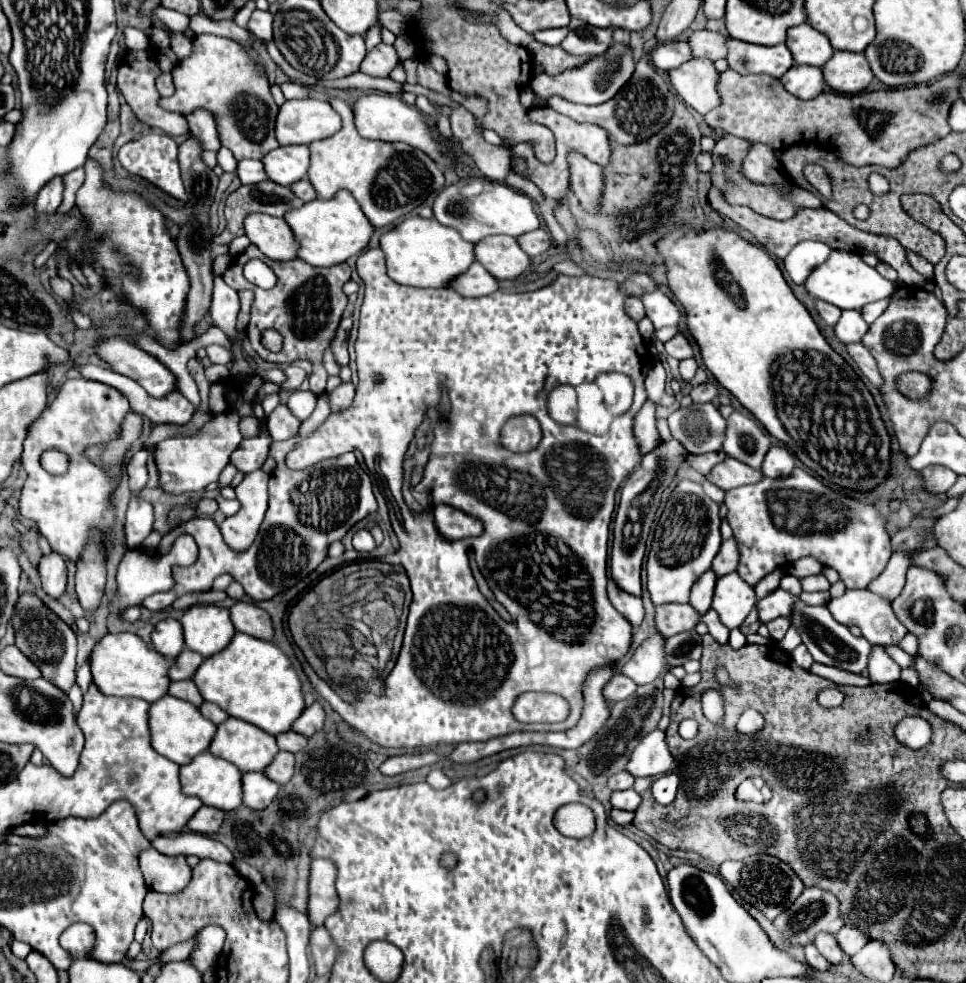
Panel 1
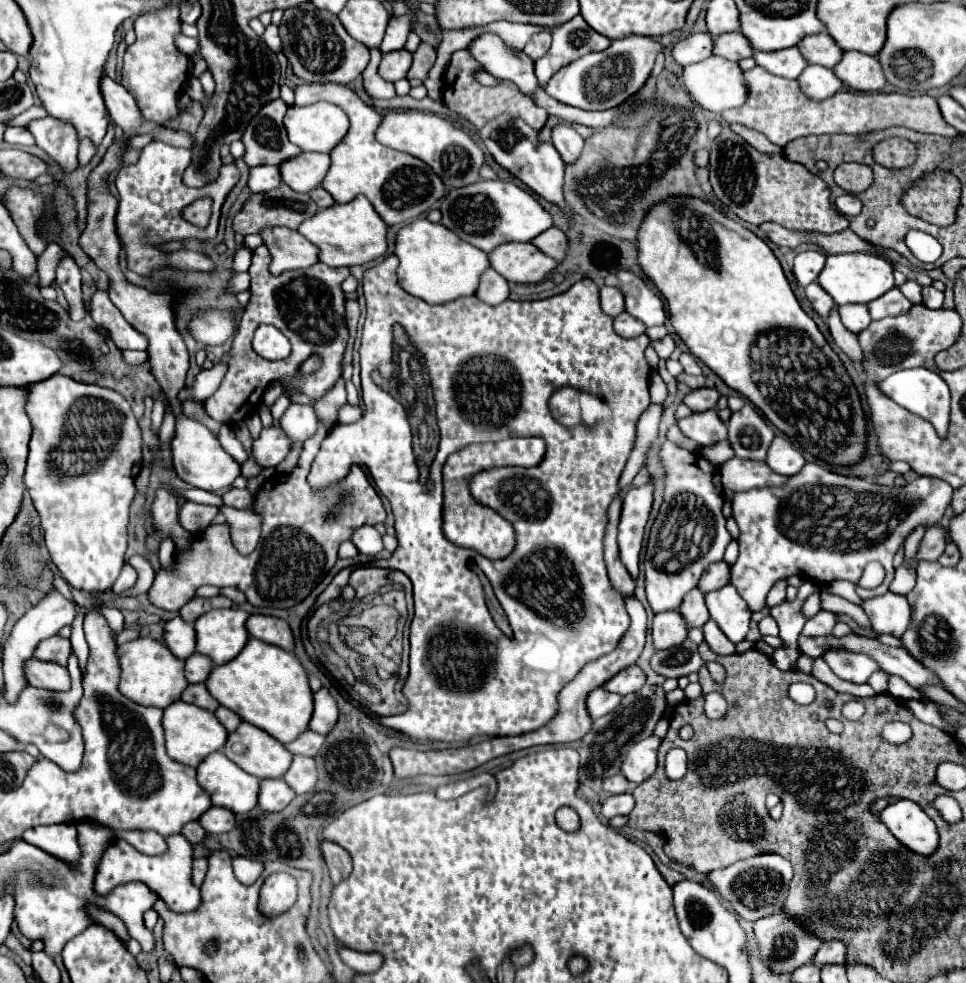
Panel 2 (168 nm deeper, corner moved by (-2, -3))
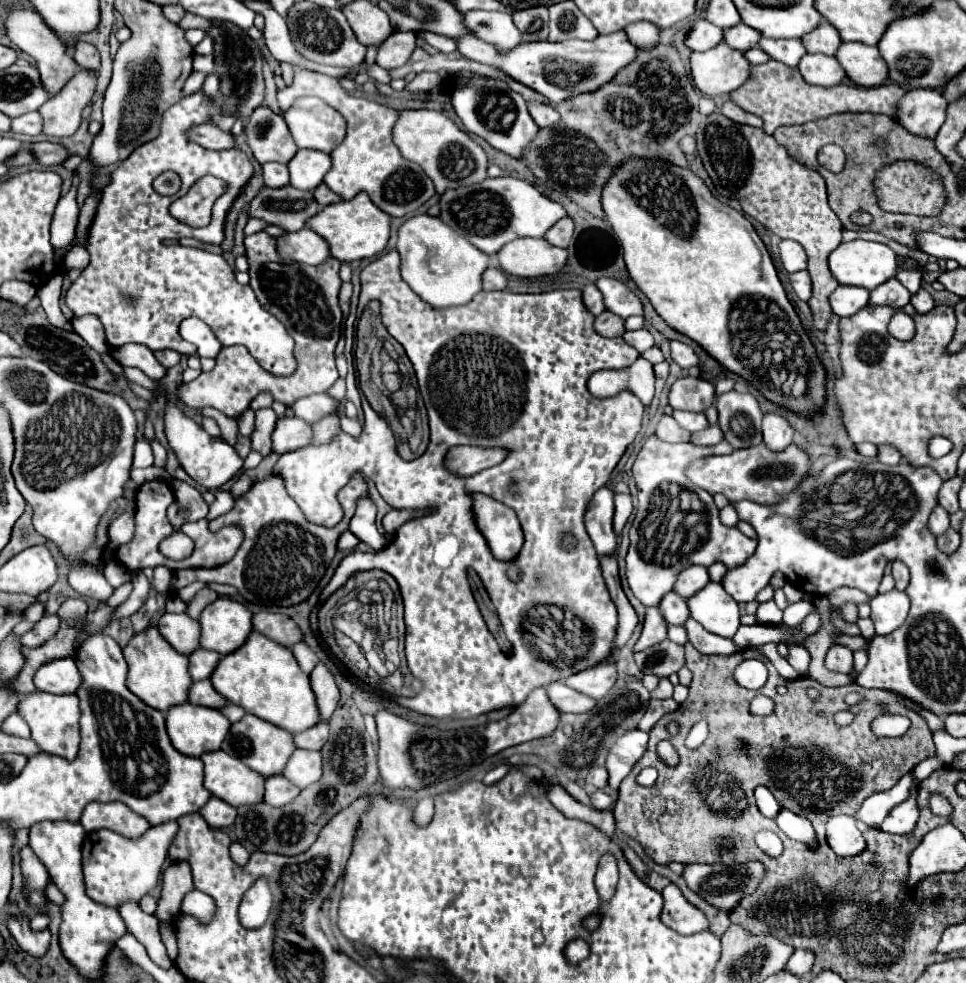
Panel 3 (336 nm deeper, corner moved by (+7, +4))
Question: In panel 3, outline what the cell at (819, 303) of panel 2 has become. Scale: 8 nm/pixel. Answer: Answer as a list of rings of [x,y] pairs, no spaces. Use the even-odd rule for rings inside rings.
[[[798,271],[798,273],[790,275],[790,283],[792,283],[796,295],[802,301],[810,301],[810,295],[812,295],[812,279],[810,279],[808,271]]]

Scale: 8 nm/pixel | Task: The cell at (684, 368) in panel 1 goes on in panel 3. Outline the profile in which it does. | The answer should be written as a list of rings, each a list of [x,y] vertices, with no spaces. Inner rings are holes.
[[[670,341],[670,351],[672,351],[672,359],[680,367],[696,367],[698,365],[698,357],[690,345],[684,345],[680,341]]]

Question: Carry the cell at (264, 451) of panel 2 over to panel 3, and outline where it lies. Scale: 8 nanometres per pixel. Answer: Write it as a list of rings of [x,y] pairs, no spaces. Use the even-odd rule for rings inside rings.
[[[282,417],[272,431],[272,451],[282,455],[288,451],[296,451],[310,443],[312,429],[308,423],[296,417]]]

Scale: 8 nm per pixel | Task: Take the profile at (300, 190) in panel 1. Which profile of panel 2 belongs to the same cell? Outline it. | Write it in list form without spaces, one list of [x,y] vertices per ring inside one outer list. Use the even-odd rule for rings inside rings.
[[[319,186],[319,188],[315,188],[315,190],[311,190],[311,192],[309,192],[309,196],[311,196],[311,198],[315,198],[315,202],[317,202],[317,206],[319,206],[319,208],[329,208],[329,206],[333,206],[333,204],[335,204],[335,200],[331,198],[331,194],[329,194],[325,188],[321,188],[321,186]]]

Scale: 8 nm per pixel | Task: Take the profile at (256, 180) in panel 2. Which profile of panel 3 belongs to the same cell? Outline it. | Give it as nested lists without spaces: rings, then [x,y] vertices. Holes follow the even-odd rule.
[[[264,163],[262,165],[262,179],[266,187],[284,187],[288,185],[288,167],[282,163]]]

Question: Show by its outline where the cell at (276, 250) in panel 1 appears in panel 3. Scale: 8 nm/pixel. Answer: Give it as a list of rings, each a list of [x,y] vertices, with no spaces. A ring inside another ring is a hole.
[[[304,227],[302,231],[280,235],[276,239],[276,249],[284,259],[302,261],[306,265],[320,265],[330,257],[326,241],[308,227]]]

